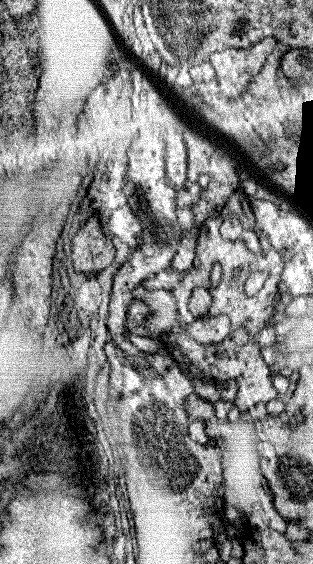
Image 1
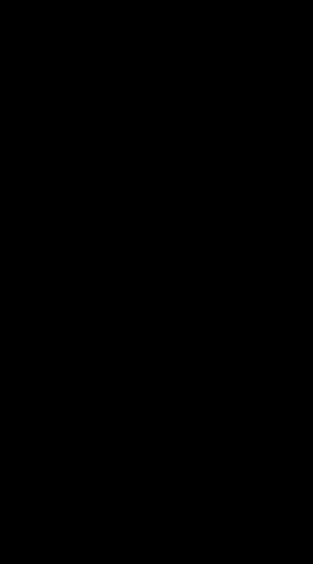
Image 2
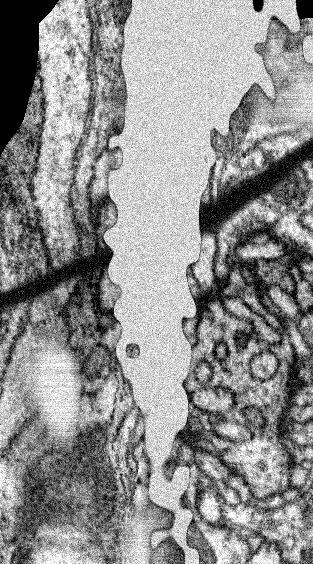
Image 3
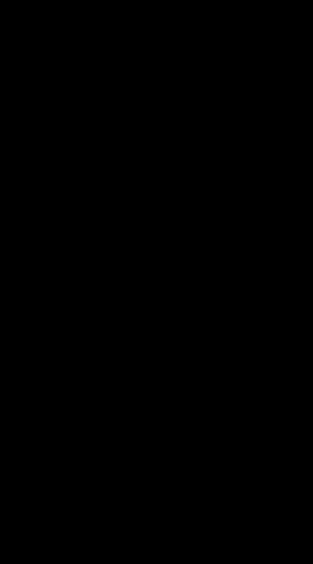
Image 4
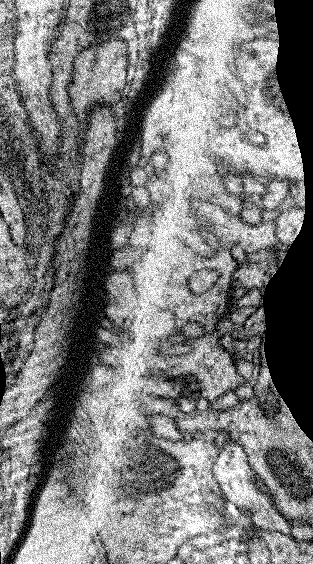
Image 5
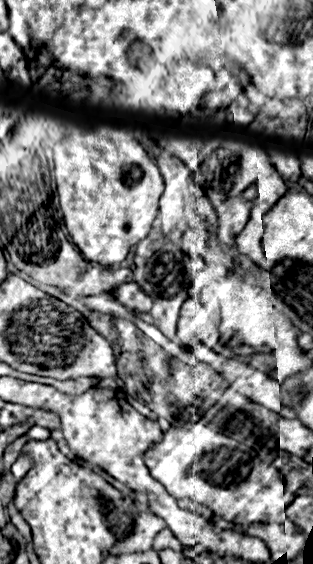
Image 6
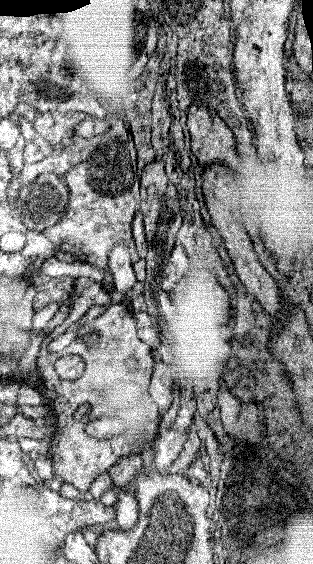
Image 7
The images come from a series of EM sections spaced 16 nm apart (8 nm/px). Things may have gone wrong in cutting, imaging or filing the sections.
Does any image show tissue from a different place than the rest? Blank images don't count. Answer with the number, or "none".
6

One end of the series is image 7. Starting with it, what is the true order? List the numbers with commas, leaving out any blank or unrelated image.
7, 3, 5, 1

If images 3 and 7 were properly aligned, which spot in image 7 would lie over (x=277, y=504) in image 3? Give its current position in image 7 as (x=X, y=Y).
(x=65, y=494)

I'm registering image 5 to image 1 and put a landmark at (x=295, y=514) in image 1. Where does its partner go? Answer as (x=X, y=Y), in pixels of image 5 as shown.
(x=297, y=516)

